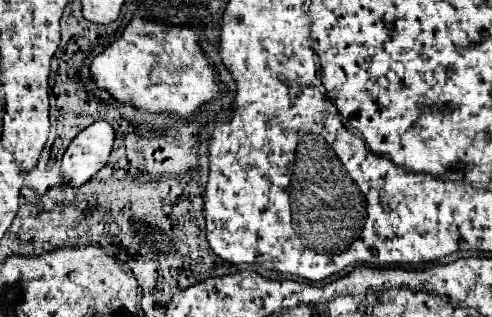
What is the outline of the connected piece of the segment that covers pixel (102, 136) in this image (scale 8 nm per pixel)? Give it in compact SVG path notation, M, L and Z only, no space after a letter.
M98 120L72 140L62 158L62 176L68 178L70 186L88 182L102 166L106 166L114 138L114 126L106 120Z

